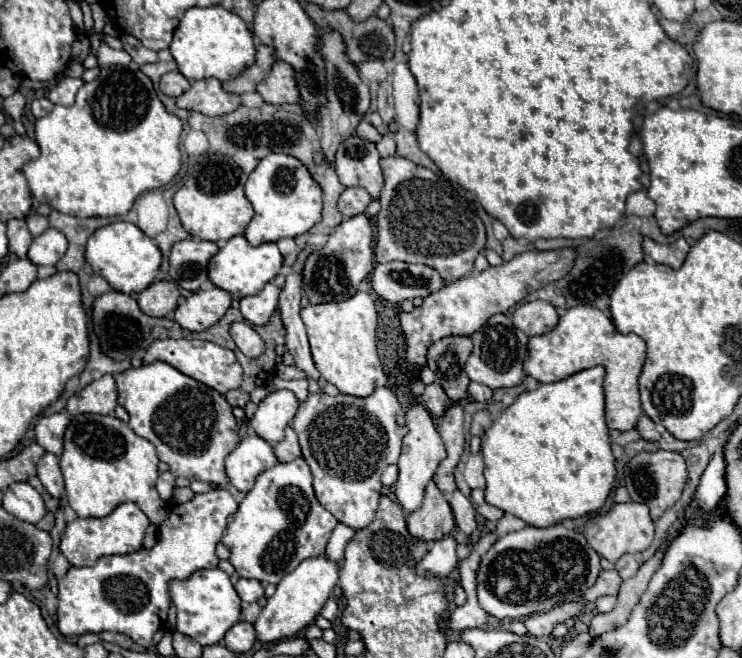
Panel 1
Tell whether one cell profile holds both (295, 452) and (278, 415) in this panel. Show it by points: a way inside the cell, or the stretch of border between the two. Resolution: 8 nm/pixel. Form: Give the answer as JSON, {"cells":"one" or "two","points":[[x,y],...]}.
{"cells":"two","points":[[273,445],[278,444],[280,441],[284,440],[285,428],[287,428],[287,426],[290,425]]}

